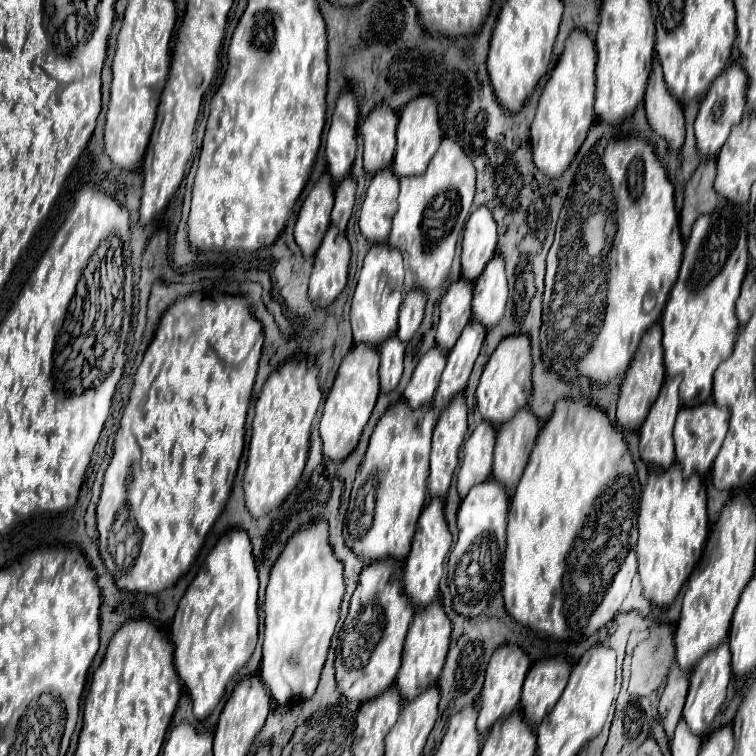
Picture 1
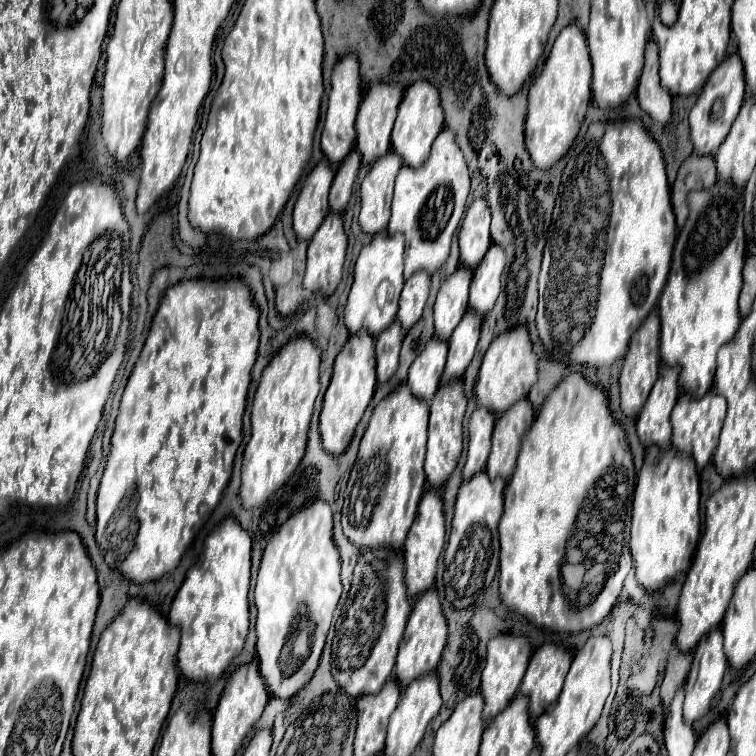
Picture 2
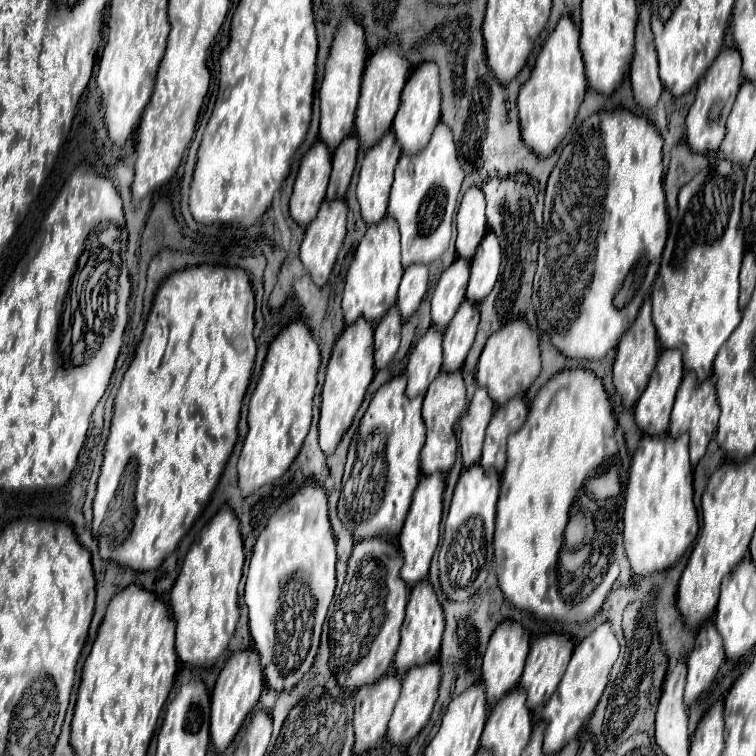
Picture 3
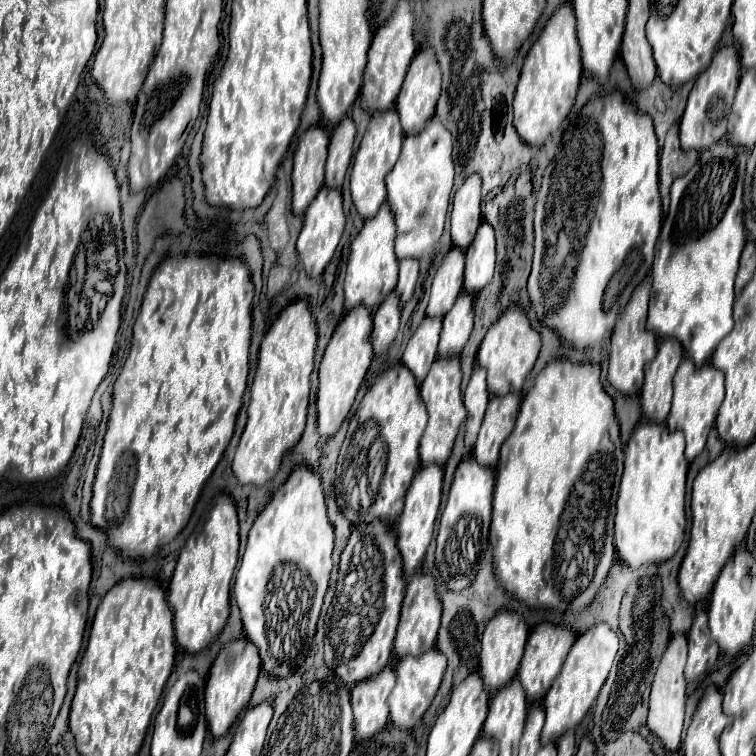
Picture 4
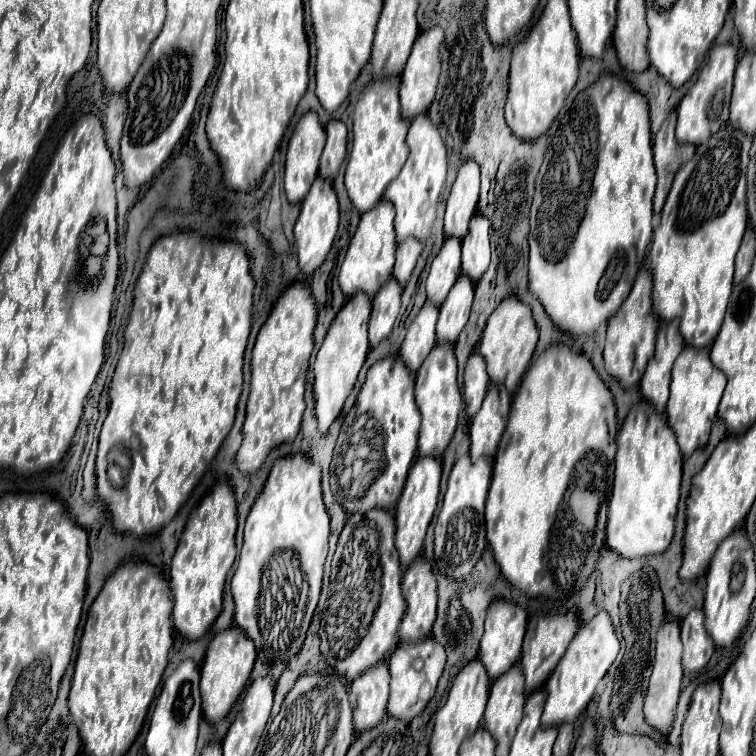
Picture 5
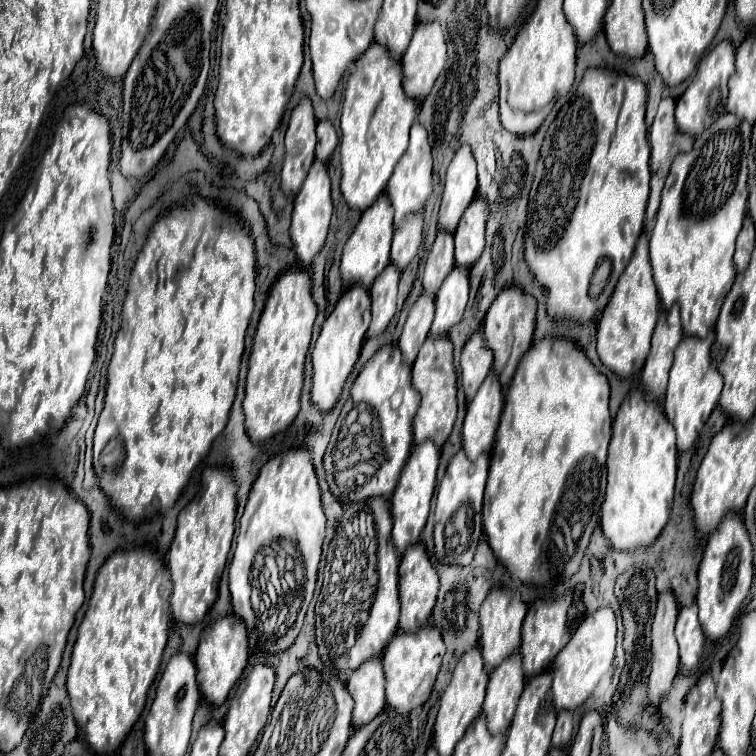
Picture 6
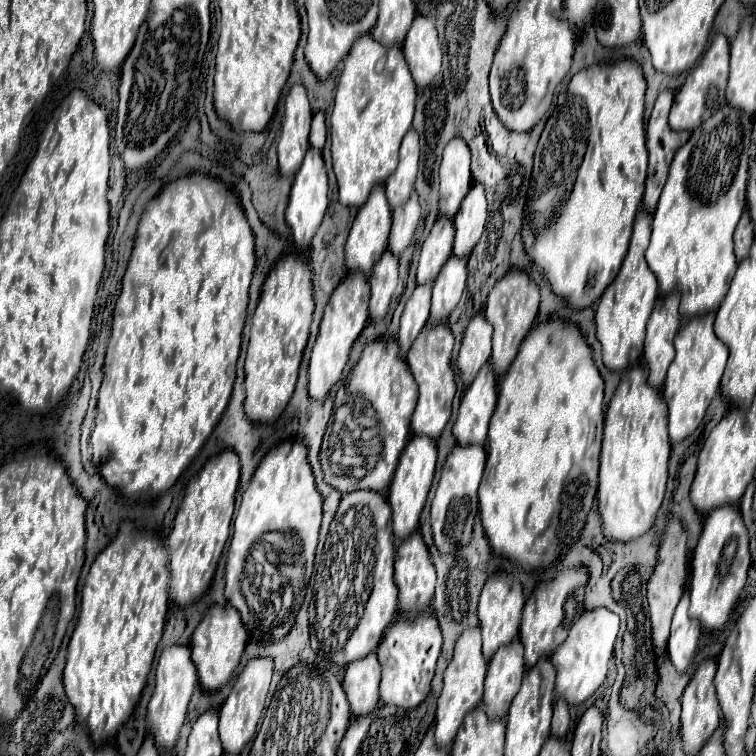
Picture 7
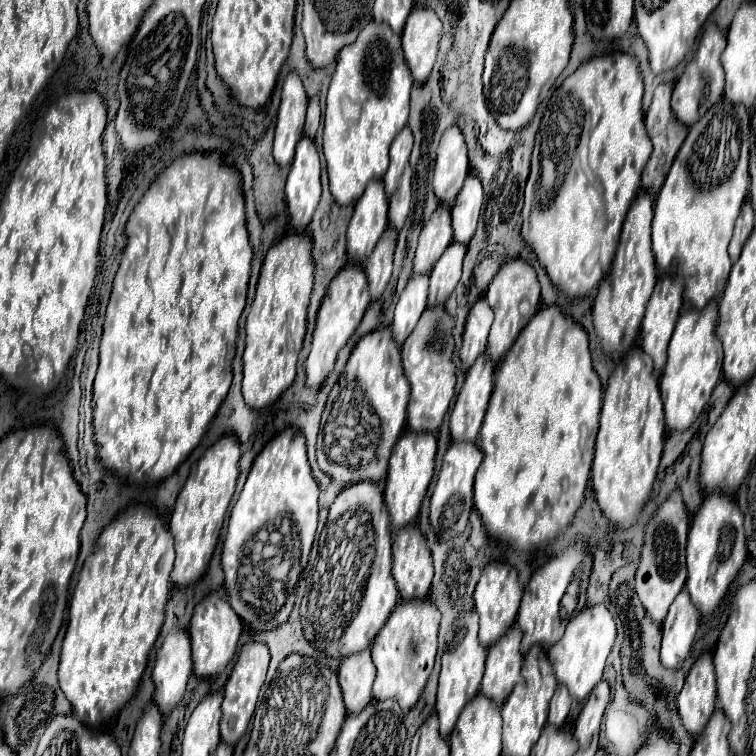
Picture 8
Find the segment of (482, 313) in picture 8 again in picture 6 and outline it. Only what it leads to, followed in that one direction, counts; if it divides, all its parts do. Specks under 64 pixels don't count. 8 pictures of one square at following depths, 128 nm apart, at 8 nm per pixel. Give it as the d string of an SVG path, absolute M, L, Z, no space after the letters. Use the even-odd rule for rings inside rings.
M476 330L462 348L460 354L460 370L462 370L462 386L466 398L470 400L492 366L492 352L486 348L486 340L482 330Z

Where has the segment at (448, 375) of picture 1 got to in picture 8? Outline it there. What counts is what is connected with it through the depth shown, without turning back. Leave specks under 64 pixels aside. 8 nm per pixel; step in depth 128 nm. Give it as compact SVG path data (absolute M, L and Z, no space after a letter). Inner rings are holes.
M452 242L440 260L434 264L430 272L430 294L428 294L428 304L444 304L448 296L452 294L454 286L460 280L462 274L462 258L466 254L466 246L460 242Z

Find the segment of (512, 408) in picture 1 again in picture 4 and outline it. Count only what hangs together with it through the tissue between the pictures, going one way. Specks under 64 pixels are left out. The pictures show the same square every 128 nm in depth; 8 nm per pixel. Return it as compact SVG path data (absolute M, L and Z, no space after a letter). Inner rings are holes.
M510 306L502 312L502 316L488 328L480 350L478 364L488 370L488 390L494 396L504 396L508 392L520 392L526 376L530 374L540 352L540 334L530 326L528 316L522 308Z

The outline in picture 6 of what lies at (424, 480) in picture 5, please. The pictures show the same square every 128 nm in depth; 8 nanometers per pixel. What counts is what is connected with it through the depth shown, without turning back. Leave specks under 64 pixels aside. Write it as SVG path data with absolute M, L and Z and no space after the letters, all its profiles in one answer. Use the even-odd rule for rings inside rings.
M426 440L424 444L416 444L410 452L406 466L402 468L396 492L392 496L392 516L394 516L392 542L398 552L404 552L406 546L414 544L420 538L420 532L428 518L430 498L436 486L436 470L438 470L438 448L432 444L432 440Z

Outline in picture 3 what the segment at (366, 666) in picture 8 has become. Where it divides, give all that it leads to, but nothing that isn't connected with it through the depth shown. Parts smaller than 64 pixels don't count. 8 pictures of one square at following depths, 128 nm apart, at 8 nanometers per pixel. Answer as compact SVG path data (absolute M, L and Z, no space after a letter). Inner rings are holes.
M396 674L382 676L376 684L360 688L354 696L354 752L360 754L374 746L386 734L388 720L400 694L400 678Z

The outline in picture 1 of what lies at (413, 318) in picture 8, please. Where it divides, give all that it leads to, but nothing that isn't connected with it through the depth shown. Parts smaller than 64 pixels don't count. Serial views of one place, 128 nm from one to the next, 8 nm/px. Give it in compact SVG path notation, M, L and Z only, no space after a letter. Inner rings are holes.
M434 346L420 358L410 378L410 384L404 390L404 400L410 408L418 408L432 400L438 388L444 364L446 364L446 352L438 346Z

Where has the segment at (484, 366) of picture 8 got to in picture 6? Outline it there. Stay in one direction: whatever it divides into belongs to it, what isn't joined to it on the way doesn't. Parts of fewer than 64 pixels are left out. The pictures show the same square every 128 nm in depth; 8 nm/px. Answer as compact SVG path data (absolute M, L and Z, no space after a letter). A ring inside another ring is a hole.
M490 370L484 384L466 406L462 424L462 446L468 458L474 460L478 454L492 450L502 406L502 386L496 380L496 374Z

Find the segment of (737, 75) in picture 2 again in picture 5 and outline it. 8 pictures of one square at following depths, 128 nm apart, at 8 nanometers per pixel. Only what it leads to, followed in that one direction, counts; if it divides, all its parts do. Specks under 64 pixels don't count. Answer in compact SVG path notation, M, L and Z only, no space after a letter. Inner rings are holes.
M722 44L722 46L714 46L708 54L708 62L704 64L704 68L700 70L694 86L686 92L686 96L682 98L680 106L678 106L678 124L676 124L676 140L678 142L692 142L692 144L700 144L704 140L710 138L710 118L708 118L708 106L710 100L714 96L716 90L720 90L728 78L732 78L734 68L738 62L738 48L734 44Z

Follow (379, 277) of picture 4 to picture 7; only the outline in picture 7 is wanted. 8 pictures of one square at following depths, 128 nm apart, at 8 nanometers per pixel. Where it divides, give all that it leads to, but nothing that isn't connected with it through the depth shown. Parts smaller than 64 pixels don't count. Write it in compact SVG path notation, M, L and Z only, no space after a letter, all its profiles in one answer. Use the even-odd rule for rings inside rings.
M378 184L376 188L372 188L372 196L368 196L366 204L358 210L348 240L346 240L346 266L348 270L360 270L364 274L370 274L372 266L378 262L380 254L386 250L388 246L388 232L390 232L390 206L386 202L386 194L384 194L384 186Z

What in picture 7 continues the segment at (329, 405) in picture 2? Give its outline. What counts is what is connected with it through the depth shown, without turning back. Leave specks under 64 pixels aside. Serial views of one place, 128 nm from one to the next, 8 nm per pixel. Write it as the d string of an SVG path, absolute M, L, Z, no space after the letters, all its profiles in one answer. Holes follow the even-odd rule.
M348 272L348 276L332 292L324 308L320 334L314 342L312 356L310 356L310 368L308 368L308 380L310 380L308 390L314 400L324 400L330 388L340 380L350 348L354 340L358 338L358 334L362 332L362 328L366 326L368 302L370 302L370 286L368 286L368 278L362 272Z

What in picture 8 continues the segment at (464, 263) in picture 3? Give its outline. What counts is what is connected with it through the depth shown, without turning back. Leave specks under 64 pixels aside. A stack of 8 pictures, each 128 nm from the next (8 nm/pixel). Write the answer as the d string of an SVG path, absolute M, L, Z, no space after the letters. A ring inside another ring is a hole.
M440 204L434 214L424 222L420 238L418 238L418 250L414 256L414 274L430 272L436 260L442 256L442 252L452 242L452 226L450 226L450 206Z

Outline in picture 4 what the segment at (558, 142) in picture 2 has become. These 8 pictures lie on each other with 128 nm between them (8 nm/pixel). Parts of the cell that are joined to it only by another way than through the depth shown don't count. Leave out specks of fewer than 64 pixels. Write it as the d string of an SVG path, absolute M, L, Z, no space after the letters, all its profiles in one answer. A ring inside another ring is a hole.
M564 2L546 22L542 34L528 50L520 70L520 80L514 94L514 128L526 144L542 146L544 140L564 122L576 100L580 74L582 62L576 40L574 10L570 2Z

